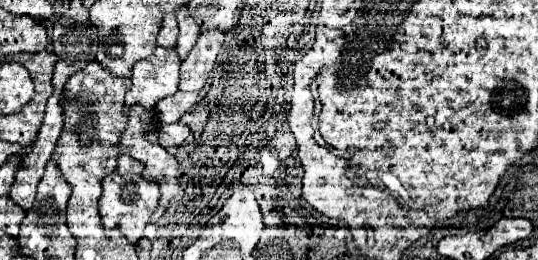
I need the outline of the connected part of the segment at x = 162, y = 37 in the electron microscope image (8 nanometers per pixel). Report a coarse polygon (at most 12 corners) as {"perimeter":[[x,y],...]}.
{"perimeter":[[166,18],[158,46],[174,48],[178,38],[176,18]]}

